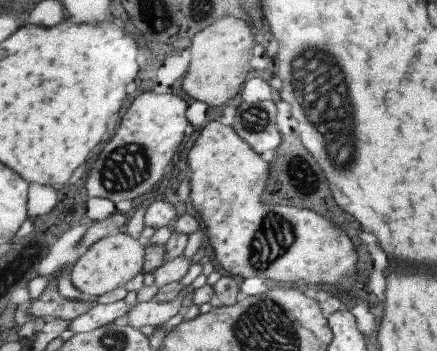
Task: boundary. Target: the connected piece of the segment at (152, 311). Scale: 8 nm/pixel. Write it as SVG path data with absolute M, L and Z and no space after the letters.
M154 298L145 303L138 304L129 312L126 320L136 328L142 328L149 324L154 328L168 322L170 318L174 318L176 314L184 312L181 301L159 301Z

